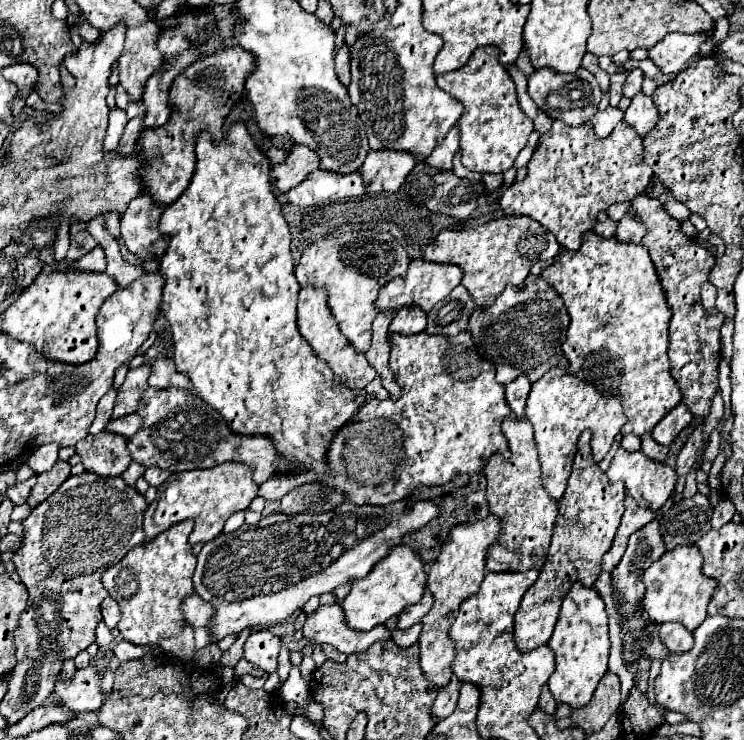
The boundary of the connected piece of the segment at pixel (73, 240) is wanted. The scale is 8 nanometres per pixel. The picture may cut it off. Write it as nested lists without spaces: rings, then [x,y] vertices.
[[[74,220],[70,226],[70,250],[66,254],[66,262],[76,262],[90,250],[94,250],[98,244],[96,240],[88,234],[86,224],[82,220]]]

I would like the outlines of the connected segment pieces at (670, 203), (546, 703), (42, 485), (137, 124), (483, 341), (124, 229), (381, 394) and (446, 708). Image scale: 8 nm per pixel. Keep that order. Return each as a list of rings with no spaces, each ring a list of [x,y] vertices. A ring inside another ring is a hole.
[[[668,196],[668,198],[666,198],[664,208],[666,208],[666,210],[672,214],[672,216],[676,216],[676,220],[686,220],[686,218],[690,216],[690,210],[688,210],[684,204],[676,202],[672,196]]]
[[[545,684],[542,688],[542,692],[540,695],[540,701],[539,701],[538,707],[542,710],[544,710],[545,712],[547,712],[547,714],[553,715],[555,709],[556,709],[556,702],[554,703],[553,697],[548,689],[547,684]],[[554,704],[555,704],[555,708],[554,708]]]
[[[58,460],[54,464],[54,468],[50,468],[48,472],[42,472],[38,474],[38,482],[36,486],[30,490],[28,498],[26,498],[26,504],[30,508],[36,508],[38,504],[42,504],[50,494],[54,494],[60,484],[70,476],[70,464],[64,462],[64,460]]]
[[[140,116],[140,118],[132,118],[132,120],[126,124],[124,134],[122,134],[122,138],[120,138],[120,146],[118,146],[118,150],[116,150],[120,156],[130,156],[130,154],[134,152],[136,136],[138,136],[140,128],[144,126],[142,120],[144,120],[144,116]]]
[[[528,276],[524,284],[524,288],[508,286],[492,306],[476,308],[466,328],[482,358],[494,364],[496,380],[504,386],[520,374],[528,376],[530,382],[536,382],[550,368],[568,366],[562,344],[570,318],[562,298],[542,276]]]
[[[138,196],[128,204],[126,212],[120,218],[120,238],[122,238],[124,246],[128,248],[128,252],[142,258],[144,262],[158,260],[162,256],[162,252],[168,248],[164,234],[158,232],[158,222],[160,222],[162,212],[164,212],[164,208],[156,206],[156,202],[150,196]]]
[[[376,376],[376,378],[366,386],[366,392],[368,392],[370,396],[378,398],[378,400],[382,400],[382,398],[386,398],[386,396],[388,396],[388,392],[384,390],[384,386],[382,386],[382,382],[380,382],[380,378],[378,378],[378,376]]]
[[[452,676],[450,684],[446,684],[446,686],[442,686],[438,690],[438,698],[436,698],[434,706],[432,706],[434,708],[432,712],[434,712],[436,720],[442,720],[442,716],[454,712],[456,700],[458,700],[458,690],[460,690],[460,680],[456,676]]]

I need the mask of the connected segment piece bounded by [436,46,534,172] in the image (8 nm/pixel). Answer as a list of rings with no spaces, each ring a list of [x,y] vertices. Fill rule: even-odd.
[[[482,46],[474,52],[466,66],[454,72],[438,74],[436,82],[442,90],[464,104],[464,114],[458,120],[462,164],[476,172],[504,172],[508,170],[520,150],[526,146],[534,126],[528,116],[520,112],[516,100],[516,86],[508,70],[498,62],[498,48]]]

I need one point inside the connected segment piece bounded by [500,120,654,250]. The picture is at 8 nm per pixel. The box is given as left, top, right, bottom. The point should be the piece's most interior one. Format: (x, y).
(573, 175)

